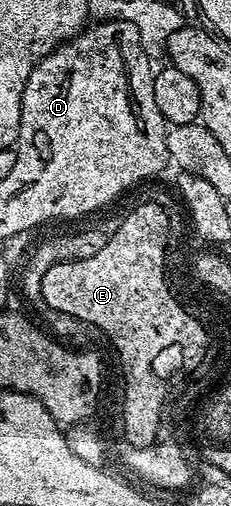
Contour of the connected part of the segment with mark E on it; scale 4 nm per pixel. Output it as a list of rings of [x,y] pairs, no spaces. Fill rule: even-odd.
[[[139,205],[136,209],[131,209],[123,217],[123,222],[111,229],[105,247],[92,255],[89,259],[77,259],[73,262],[57,263],[49,271],[45,272],[44,278],[41,279],[41,295],[43,296],[43,304],[47,309],[56,309],[64,318],[73,315],[87,316],[90,321],[100,321],[103,329],[111,332],[110,348],[115,348],[119,352],[119,361],[123,364],[123,377],[127,380],[127,386],[121,391],[121,401],[131,401],[131,405],[121,405],[121,417],[131,417],[131,421],[135,421],[135,425],[121,425],[122,440],[127,441],[135,448],[147,448],[154,441],[159,439],[156,434],[157,422],[159,422],[159,401],[161,400],[161,379],[166,379],[169,371],[174,371],[181,364],[193,363],[193,359],[201,352],[201,335],[199,328],[193,327],[190,319],[185,319],[183,313],[178,313],[175,300],[167,297],[167,289],[165,283],[159,278],[159,261],[161,259],[161,235],[163,234],[163,222],[173,219],[170,212],[163,212],[159,205]]]

